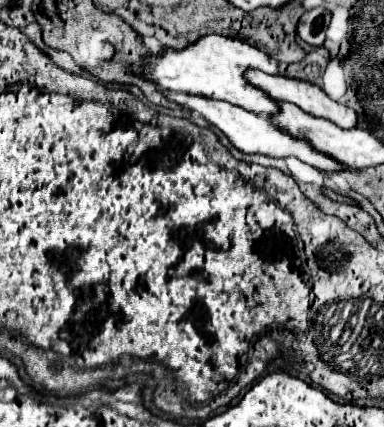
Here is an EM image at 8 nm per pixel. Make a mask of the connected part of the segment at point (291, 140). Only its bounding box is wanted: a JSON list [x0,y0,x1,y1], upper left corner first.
[164,91,350,173]

